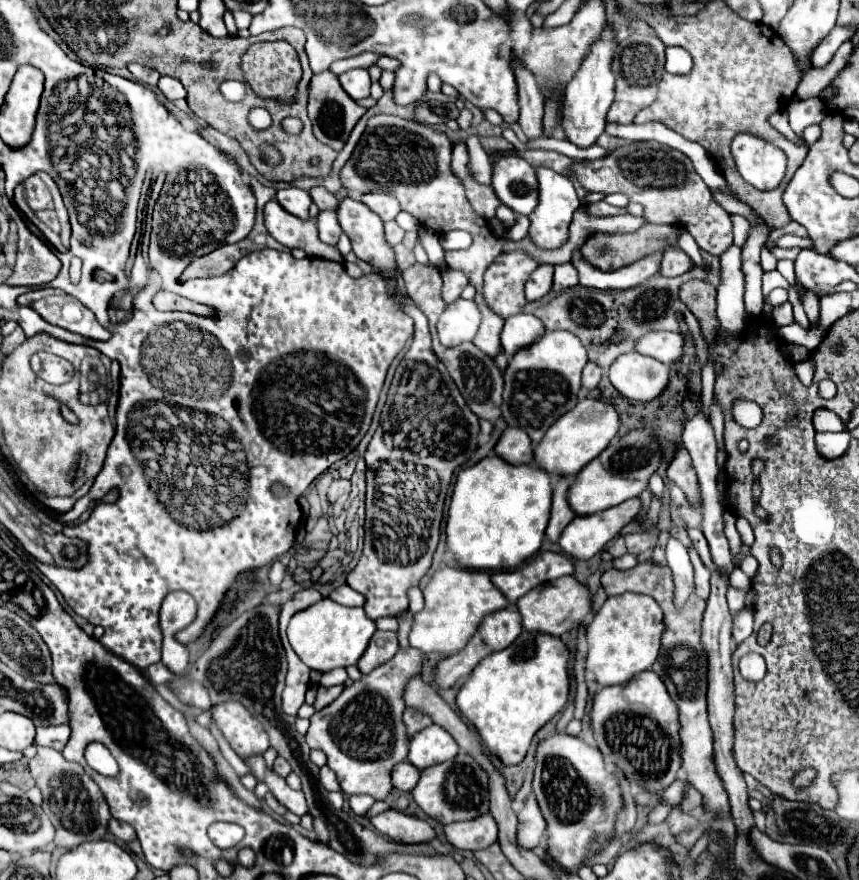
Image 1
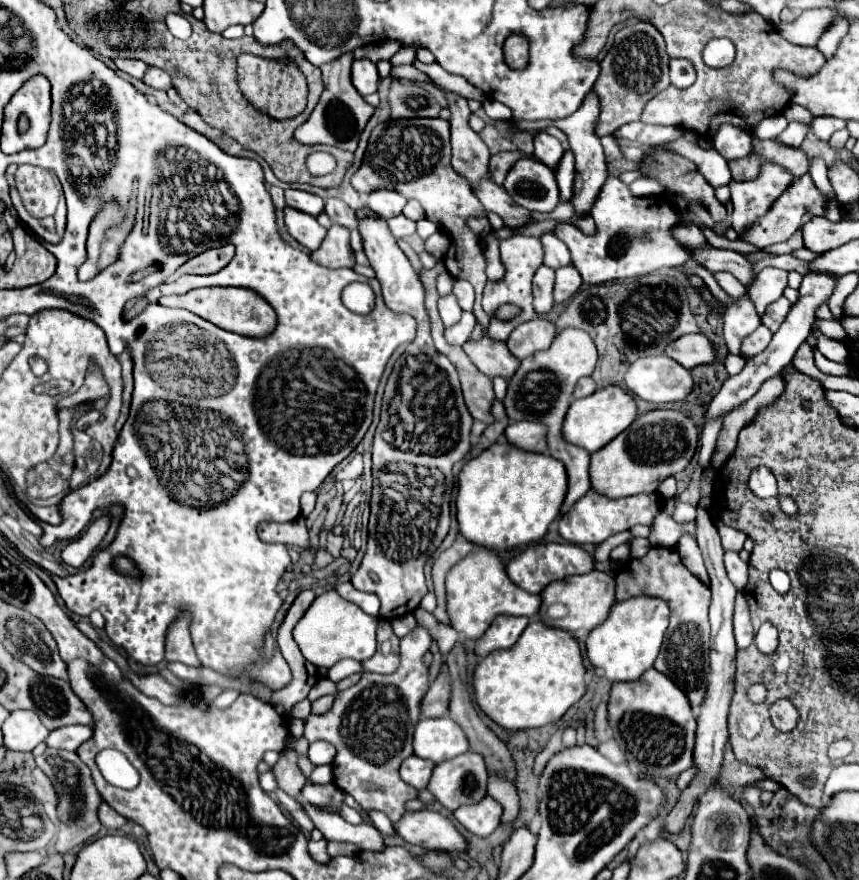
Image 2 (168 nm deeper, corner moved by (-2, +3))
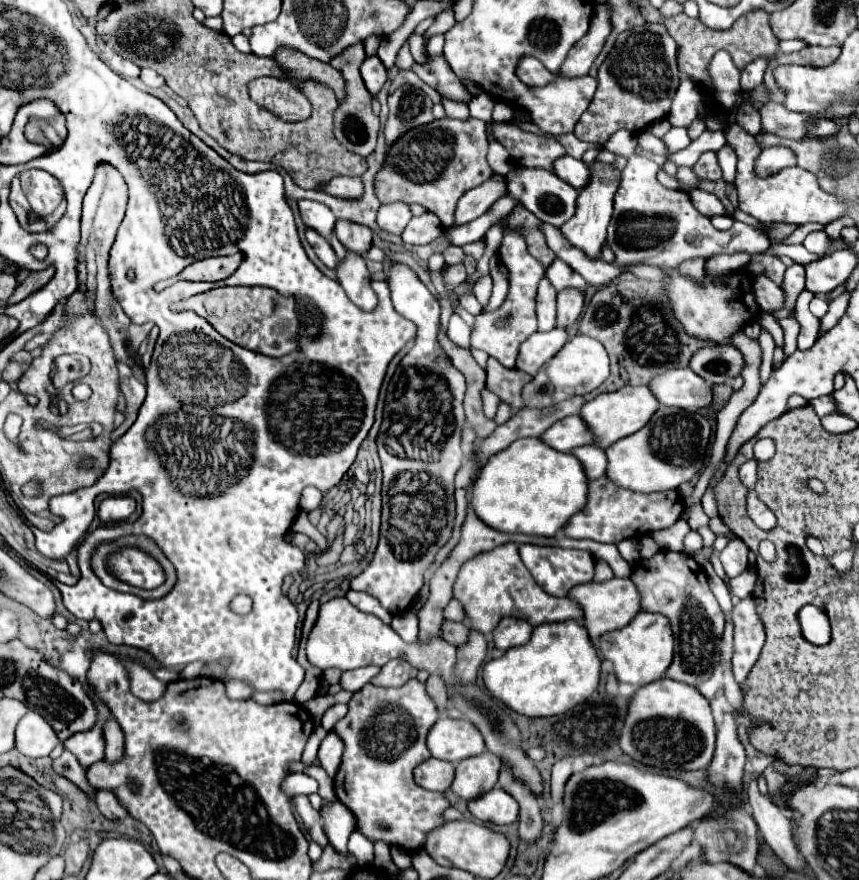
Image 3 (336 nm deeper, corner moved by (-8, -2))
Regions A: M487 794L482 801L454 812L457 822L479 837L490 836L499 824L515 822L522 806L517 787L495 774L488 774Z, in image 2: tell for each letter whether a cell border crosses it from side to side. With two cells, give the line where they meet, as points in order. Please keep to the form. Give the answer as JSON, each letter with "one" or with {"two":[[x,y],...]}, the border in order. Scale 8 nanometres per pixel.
{"A":{"two":[[488,796],[492,796],[502,807],[500,823]]}}

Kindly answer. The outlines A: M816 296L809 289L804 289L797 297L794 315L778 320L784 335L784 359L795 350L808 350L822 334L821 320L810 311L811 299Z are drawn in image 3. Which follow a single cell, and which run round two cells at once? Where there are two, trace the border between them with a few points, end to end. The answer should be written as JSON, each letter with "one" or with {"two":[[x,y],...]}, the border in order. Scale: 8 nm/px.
{"A":{"two":[[794,315],[793,317],[800,325],[794,343],[798,348]]}}

